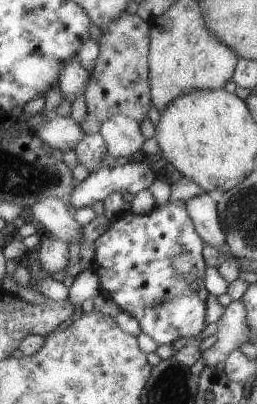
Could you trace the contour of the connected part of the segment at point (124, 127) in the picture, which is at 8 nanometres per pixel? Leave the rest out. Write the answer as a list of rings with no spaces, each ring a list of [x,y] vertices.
[[[110,115],[103,120],[99,135],[103,138],[107,153],[115,157],[135,156],[144,141],[139,124],[122,115]]]

